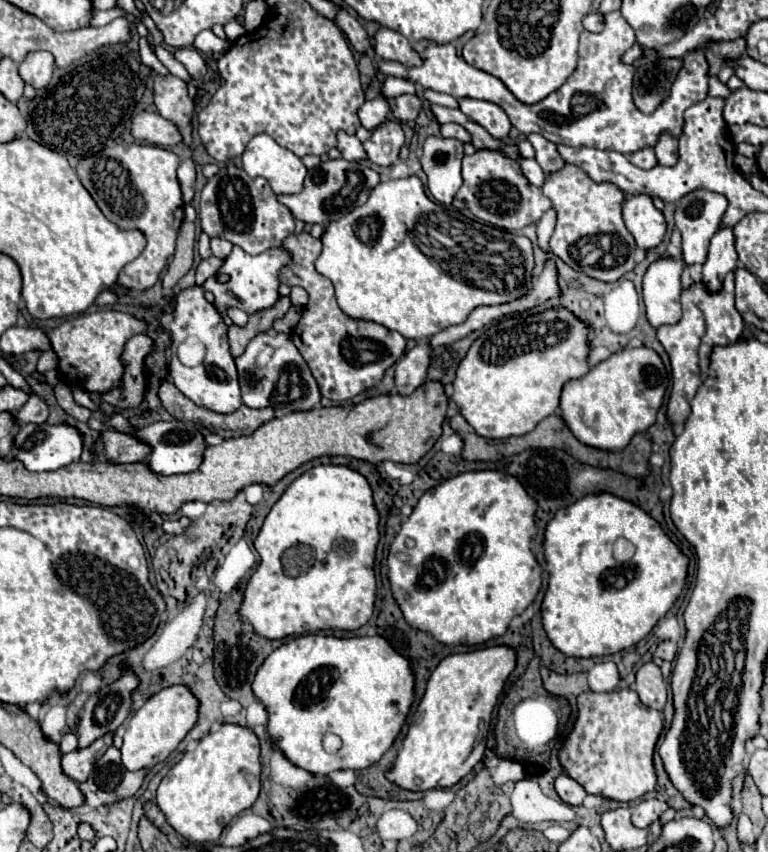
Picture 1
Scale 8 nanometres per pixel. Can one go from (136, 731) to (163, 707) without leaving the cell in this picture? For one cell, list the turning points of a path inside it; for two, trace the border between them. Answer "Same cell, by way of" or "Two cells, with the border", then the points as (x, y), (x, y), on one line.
Same cell, by way of (146, 723)

